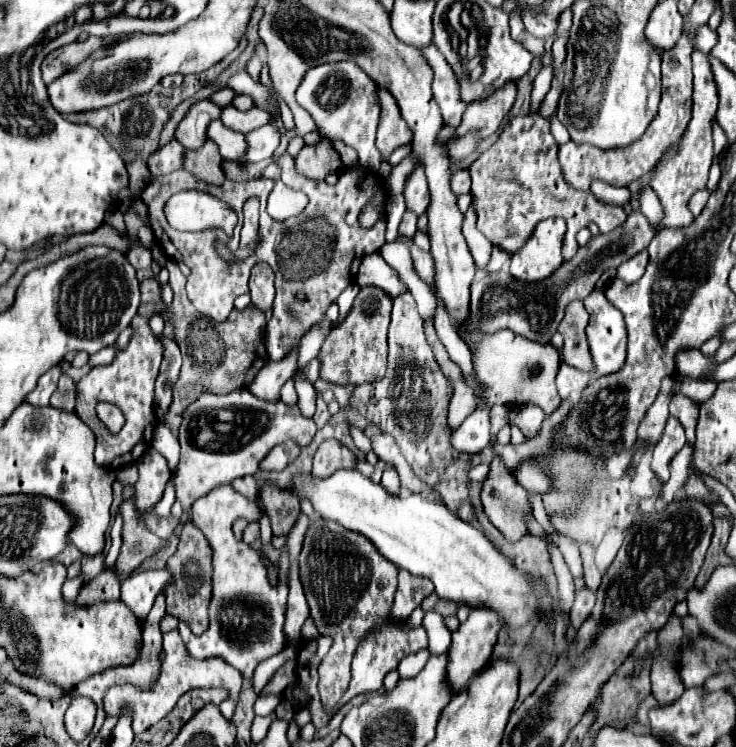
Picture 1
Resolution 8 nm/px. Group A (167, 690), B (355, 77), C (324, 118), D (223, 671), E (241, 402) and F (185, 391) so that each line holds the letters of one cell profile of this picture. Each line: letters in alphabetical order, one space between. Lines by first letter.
A D
B C
E
F

